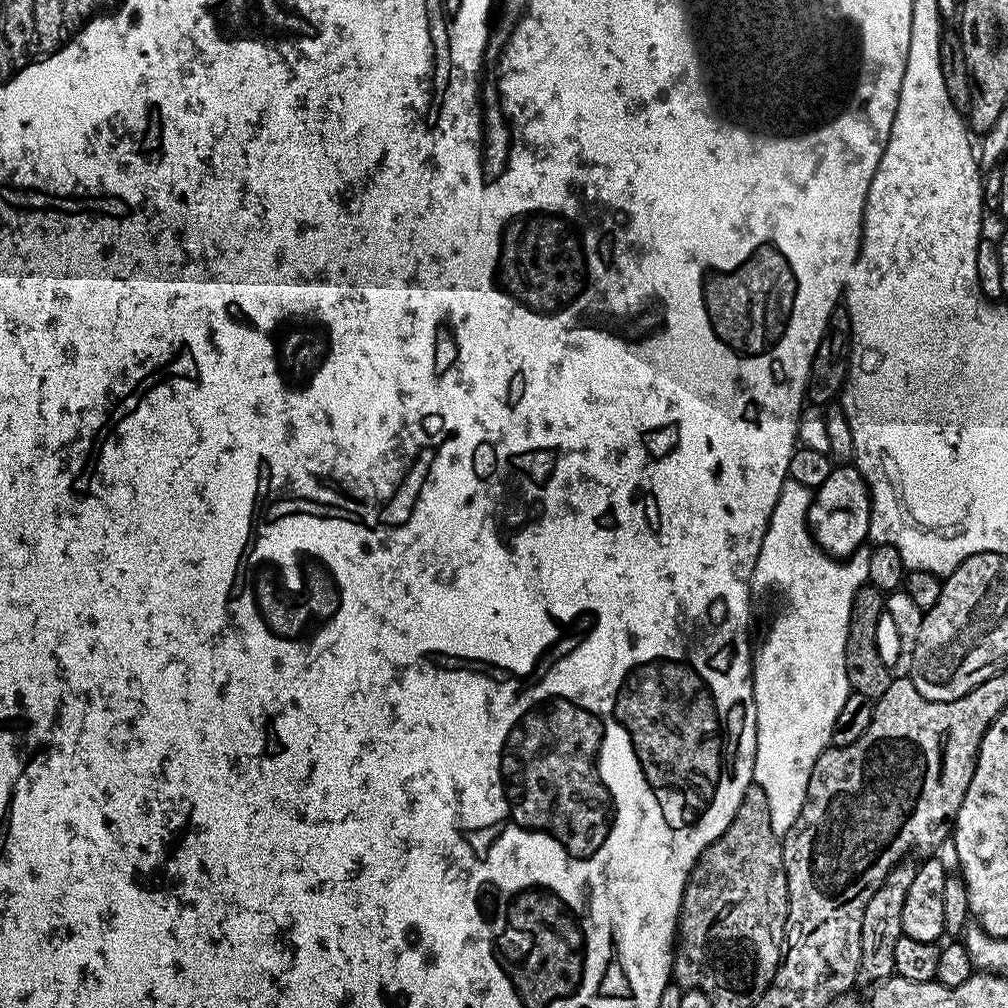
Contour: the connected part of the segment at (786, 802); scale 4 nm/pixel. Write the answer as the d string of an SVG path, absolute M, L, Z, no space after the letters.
M790 478L784 481L784 488L780 491L778 502L768 519L768 532L762 538L762 550L758 554L758 562L752 571L751 585L757 593L764 592L767 588L777 588L784 595L784 609L781 610L780 617L773 622L772 629L769 630L768 637L764 640L764 645L755 653L751 678L752 693L756 699L756 757L752 779L762 790L766 790L766 799L770 806L770 826L774 834L781 838L792 829L794 822L798 822L798 814L802 814L802 806L806 802L806 790L810 782L810 774L814 770L814 762L818 762L824 749L831 745L835 722L850 693L846 678L846 638L848 637L848 623L852 617L854 583L852 584L850 577L844 576L844 568L840 565L843 563L839 559L829 556L827 552L822 552L814 546L812 534L808 530L808 511L813 499L813 489L802 486L802 482L794 482Z

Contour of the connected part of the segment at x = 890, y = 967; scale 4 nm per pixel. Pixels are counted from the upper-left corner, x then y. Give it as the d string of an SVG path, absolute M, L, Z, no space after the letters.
M905 858L895 864L886 874L882 886L874 890L874 898L866 902L866 910L862 910L862 938L860 939L860 961L858 962L857 981L864 986L877 984L896 971L894 966L894 946L898 938L904 935L902 930L902 906L906 906L906 890L914 883L917 861Z

